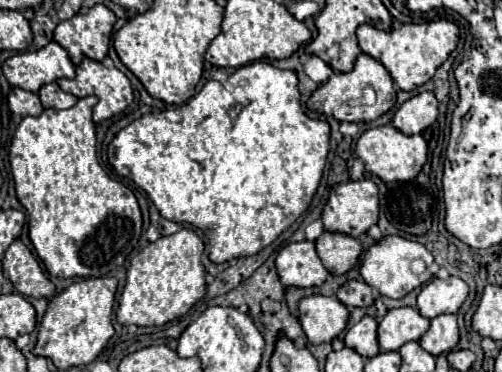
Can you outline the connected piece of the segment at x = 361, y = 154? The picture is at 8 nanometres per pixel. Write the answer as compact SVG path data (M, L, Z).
M379 125L373 129L367 129L357 145L355 145L357 157L365 163L365 169L369 173L375 173L385 183L387 181L411 181L421 171L423 163L427 161L427 143L423 135L405 135L393 125Z

